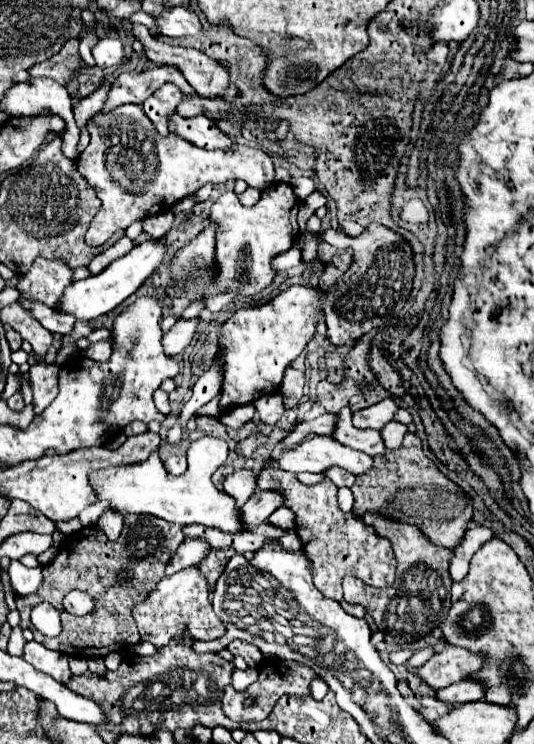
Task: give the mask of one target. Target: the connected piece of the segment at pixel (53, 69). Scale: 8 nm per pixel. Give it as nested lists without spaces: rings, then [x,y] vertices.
[[[69,39],[65,43],[65,47],[57,55],[53,55],[53,59],[47,59],[47,61],[31,67],[29,75],[31,77],[49,77],[61,85],[67,85],[75,77],[77,69],[83,65],[81,57],[77,53],[77,47],[79,47],[79,41]]]

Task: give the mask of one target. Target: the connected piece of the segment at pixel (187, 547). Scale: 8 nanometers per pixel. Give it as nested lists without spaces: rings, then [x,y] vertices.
[[[193,537],[193,539],[185,539],[177,551],[171,555],[171,561],[167,563],[165,575],[173,575],[181,569],[187,567],[199,567],[201,561],[209,555],[211,545],[207,543],[207,539],[203,537]]]

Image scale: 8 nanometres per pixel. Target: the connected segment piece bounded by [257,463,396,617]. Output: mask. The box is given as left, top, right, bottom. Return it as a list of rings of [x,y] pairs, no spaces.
[[[263,465],[261,479],[259,479],[261,491],[279,491],[283,495],[283,507],[289,507],[295,513],[295,533],[299,535],[303,543],[303,553],[311,561],[311,575],[315,587],[329,599],[339,601],[343,609],[355,617],[365,617],[365,609],[361,605],[351,605],[343,599],[341,593],[341,579],[343,575],[365,574],[361,579],[365,584],[385,588],[395,580],[396,559],[393,549],[385,539],[377,539],[377,533],[371,525],[367,525],[363,519],[355,517],[353,513],[343,513],[337,505],[337,485],[329,479],[317,483],[317,485],[303,485],[297,481],[295,475],[289,475],[285,471],[273,471]]]

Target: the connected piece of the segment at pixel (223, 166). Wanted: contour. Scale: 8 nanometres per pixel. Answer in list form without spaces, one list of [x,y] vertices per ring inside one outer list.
[[[121,105],[109,115],[97,113],[87,127],[91,143],[75,163],[77,171],[101,199],[101,209],[85,235],[85,243],[93,247],[103,245],[117,229],[127,229],[135,221],[169,211],[179,199],[193,195],[207,183],[217,185],[243,179],[257,189],[273,183],[273,161],[261,149],[235,145],[225,151],[207,151],[173,139],[173,135],[161,137],[139,105]]]

